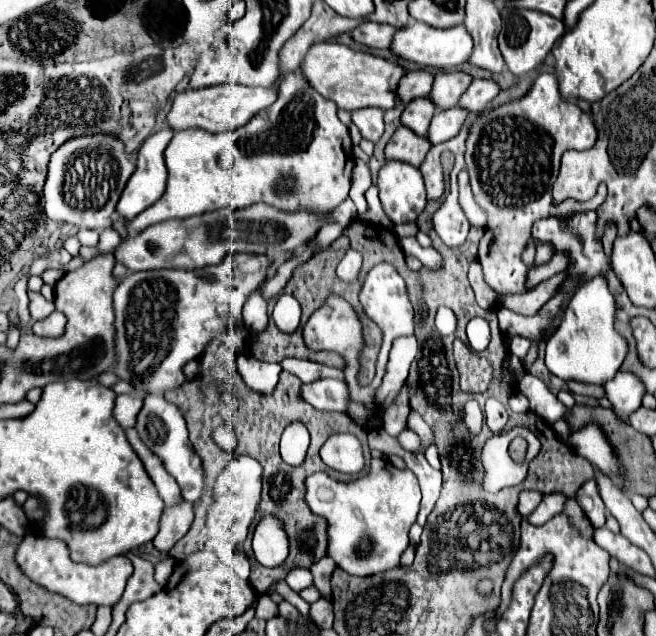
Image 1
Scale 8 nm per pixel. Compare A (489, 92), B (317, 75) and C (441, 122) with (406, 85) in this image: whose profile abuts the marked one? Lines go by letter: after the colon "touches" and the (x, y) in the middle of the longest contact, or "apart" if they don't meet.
A: apart
B: touches (397, 86)
C: apart

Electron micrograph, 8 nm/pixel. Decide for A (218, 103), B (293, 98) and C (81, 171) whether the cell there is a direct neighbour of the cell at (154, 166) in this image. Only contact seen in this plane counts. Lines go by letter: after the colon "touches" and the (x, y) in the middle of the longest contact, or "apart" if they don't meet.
A: touches (170, 127)
B: touches (165, 185)
C: touches (125, 185)

